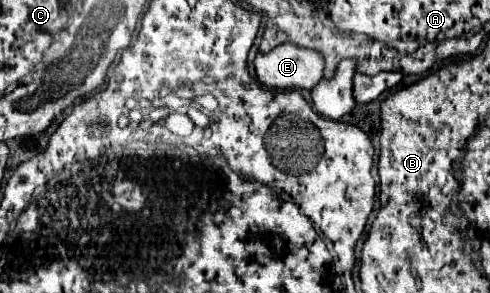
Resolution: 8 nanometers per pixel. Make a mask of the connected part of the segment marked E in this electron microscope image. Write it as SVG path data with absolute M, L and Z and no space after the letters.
M282 44L268 54L258 54L254 66L258 80L268 88L312 90L322 78L324 60L322 54L314 50Z

